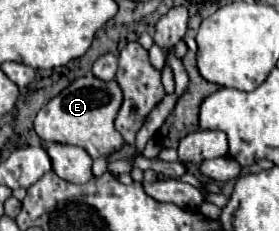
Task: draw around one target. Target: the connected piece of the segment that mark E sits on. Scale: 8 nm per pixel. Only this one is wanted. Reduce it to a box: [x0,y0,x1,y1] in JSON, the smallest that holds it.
[34,75,124,159]

